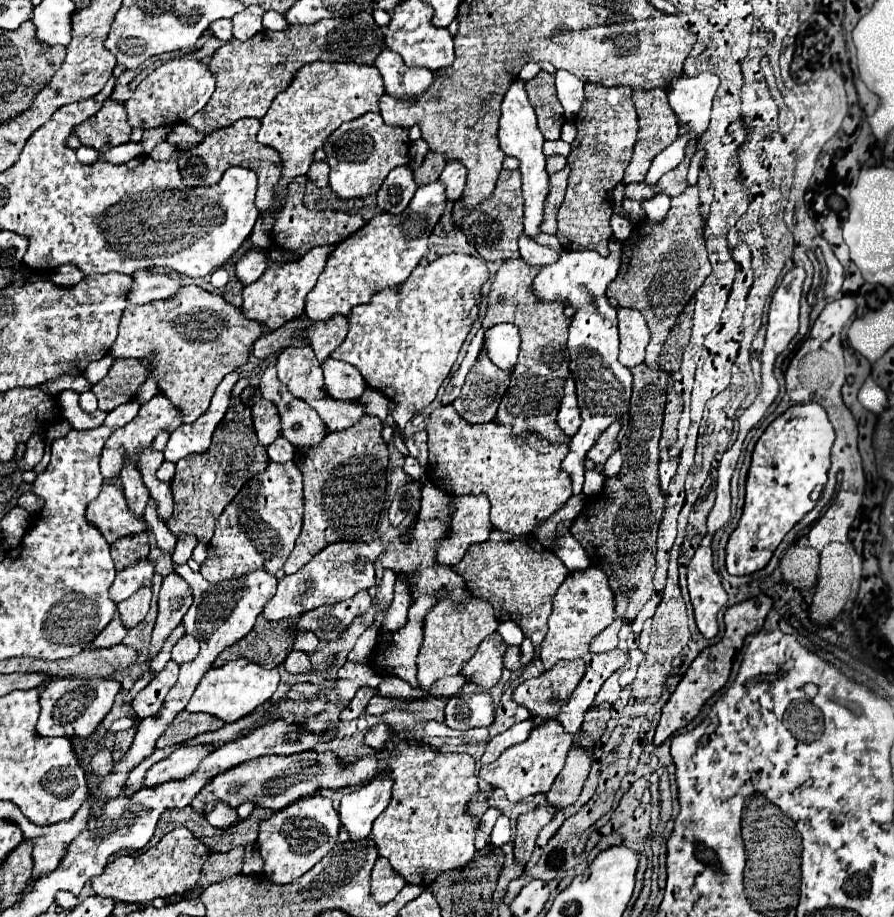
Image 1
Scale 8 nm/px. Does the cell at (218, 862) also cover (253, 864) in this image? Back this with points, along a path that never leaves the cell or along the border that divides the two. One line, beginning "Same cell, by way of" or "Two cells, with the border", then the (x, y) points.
Two cells, with the border (242, 872), (246, 848)

